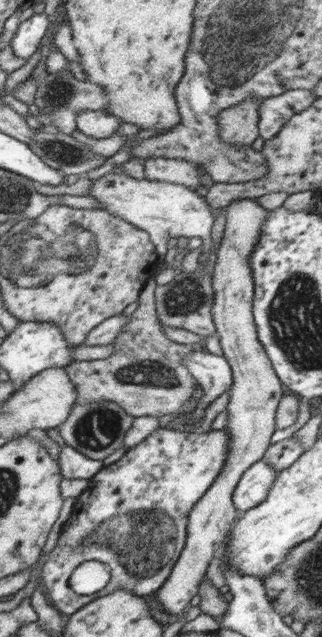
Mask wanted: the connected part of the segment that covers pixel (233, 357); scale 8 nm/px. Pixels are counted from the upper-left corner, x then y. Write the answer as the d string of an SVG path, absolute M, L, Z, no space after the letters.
M252 198L235 199L229 202L224 208L224 229L222 231L222 239L220 247L215 254L215 264L213 264L212 272L212 289L213 289L213 302L212 302L212 321L216 327L216 334L219 340L219 346L223 353L223 358L226 364L231 368L231 377L233 377L233 384L228 392L229 401L227 404L227 420L223 430L228 434L228 458L224 463L224 468L217 475L214 483L205 492L204 496L195 505L192 511L188 514L188 538L185 539L184 550L181 551L180 558L177 559L175 566L172 567L171 574L164 582L160 590L157 591L157 596L153 599L158 600L159 605L162 606L165 612L169 614L179 614L183 612L183 608L189 604L191 598L185 596L195 596L199 590L197 580L203 580L203 574L207 570L207 565L215 550L221 548L225 543L227 532L229 532L233 522L239 516L235 506L232 504L232 494L235 491L236 484L239 482L241 475L251 467L253 463L259 462L259 458L265 455L267 448L269 448L269 436L273 434L273 414L277 402L281 400L281 384L277 380L277 376L273 374L271 362L267 359L265 351L259 341L256 339L256 328L254 320L252 319L252 296L253 296L253 283L252 274L249 266L249 257L253 247L259 238L261 224L267 218L268 211L263 210L259 203Z

